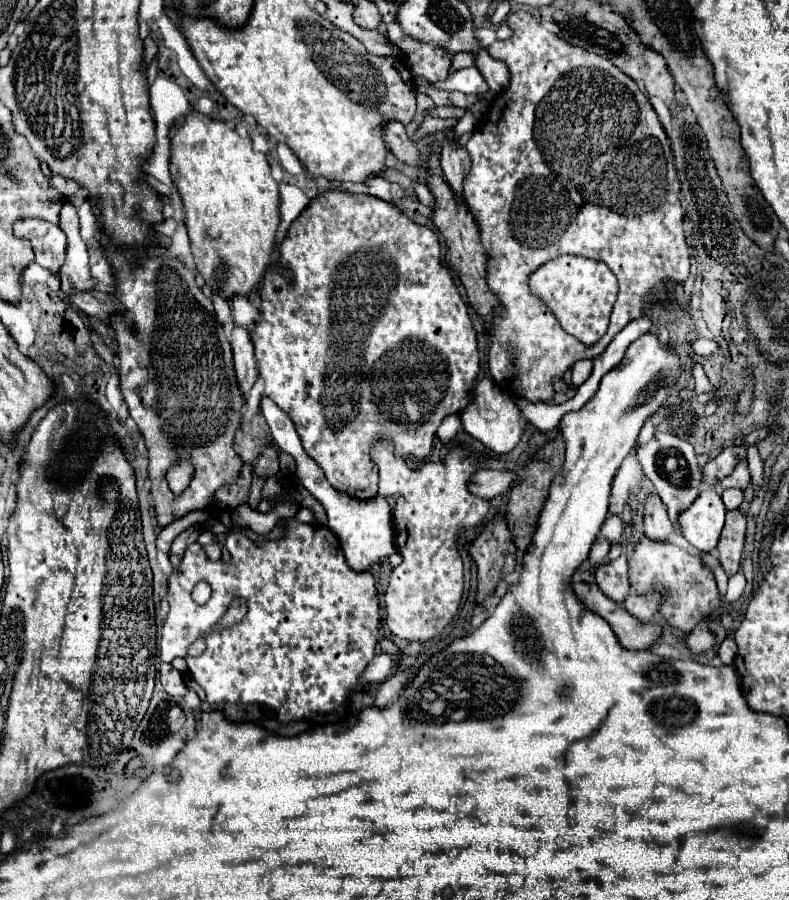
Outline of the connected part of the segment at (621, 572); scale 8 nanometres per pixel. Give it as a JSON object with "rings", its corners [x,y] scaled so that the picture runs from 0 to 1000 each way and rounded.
{"rings":[[[793,617],[766,623],[753,632],[753,643],[758,652],[781,670],[788,670],[791,663],[798,659],[798,646],[796,646],[796,623]]]}

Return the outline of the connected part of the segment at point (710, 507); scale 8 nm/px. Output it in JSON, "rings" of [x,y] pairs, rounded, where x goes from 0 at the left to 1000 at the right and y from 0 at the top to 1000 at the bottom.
{"rings":[[[892,541],[882,557],[862,570],[859,588],[877,608],[887,614],[900,614],[910,606],[913,590],[918,586],[918,570],[920,563],[915,552],[905,541]]]}

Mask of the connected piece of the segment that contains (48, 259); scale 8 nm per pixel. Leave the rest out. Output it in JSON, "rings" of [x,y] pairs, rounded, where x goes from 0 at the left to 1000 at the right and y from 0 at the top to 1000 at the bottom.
{"rings":[[[51,243],[25,244],[19,248],[18,261],[33,264],[46,281],[46,292],[74,308],[84,283],[84,261],[74,250]]]}

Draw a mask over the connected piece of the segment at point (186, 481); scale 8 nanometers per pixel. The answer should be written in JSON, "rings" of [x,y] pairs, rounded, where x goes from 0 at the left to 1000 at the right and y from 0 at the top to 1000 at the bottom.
{"rings":[[[236,510],[236,512],[223,512],[223,514],[213,521],[210,532],[213,532],[213,539],[215,539],[215,543],[218,543],[221,550],[228,550],[228,548],[241,539],[241,532],[243,532],[243,528],[246,528],[243,521],[246,521],[246,519],[243,519],[243,514],[241,514],[238,510]]]}

